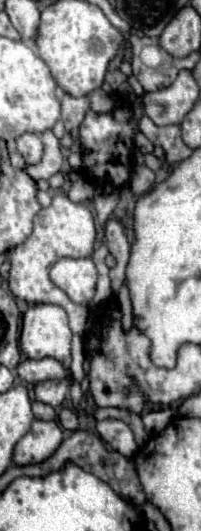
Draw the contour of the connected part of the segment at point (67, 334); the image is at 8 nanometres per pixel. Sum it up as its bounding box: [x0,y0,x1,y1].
[20,304,72,368]

